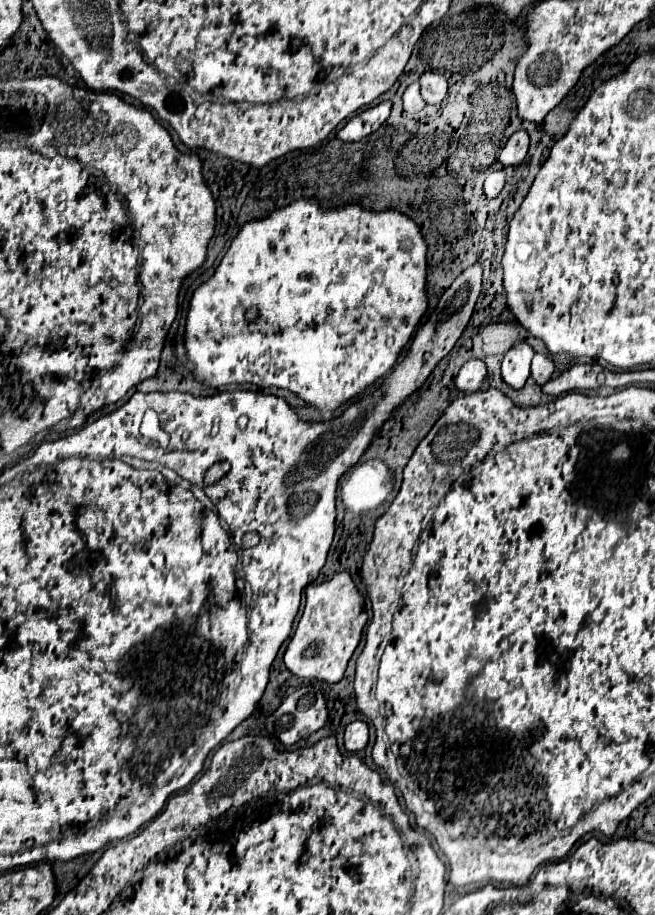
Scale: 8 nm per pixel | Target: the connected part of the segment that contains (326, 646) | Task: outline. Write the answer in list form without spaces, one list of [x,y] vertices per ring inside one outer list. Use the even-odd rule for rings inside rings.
[[[336,570],[334,576],[322,584],[310,584],[306,588],[306,606],[298,628],[284,652],[284,666],[302,680],[324,680],[336,684],[346,672],[346,664],[360,644],[362,630],[366,626],[364,598],[356,588],[350,570]]]

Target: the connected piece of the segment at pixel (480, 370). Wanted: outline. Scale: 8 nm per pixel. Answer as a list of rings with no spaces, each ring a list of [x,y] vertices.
[[[468,360],[454,378],[454,386],[464,392],[476,392],[486,378],[486,366],[482,360]]]

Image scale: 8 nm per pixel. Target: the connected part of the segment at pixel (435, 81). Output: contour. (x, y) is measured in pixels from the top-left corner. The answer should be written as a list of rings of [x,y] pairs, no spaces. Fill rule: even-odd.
[[[426,72],[420,76],[420,94],[426,104],[440,104],[448,92],[448,82],[436,72]]]

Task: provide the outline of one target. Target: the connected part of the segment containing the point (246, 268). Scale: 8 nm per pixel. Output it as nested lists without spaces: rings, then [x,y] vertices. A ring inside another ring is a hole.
[[[298,200],[274,212],[274,216],[266,216],[262,220],[252,220],[250,224],[246,224],[234,238],[216,274],[194,292],[190,300],[188,322],[186,322],[186,354],[190,362],[196,366],[194,378],[214,388],[230,384],[230,382],[236,382],[236,384],[250,382],[250,384],[256,384],[258,388],[270,388],[270,386],[286,388],[294,392],[296,396],[300,396],[308,406],[314,406],[326,418],[330,418],[336,410],[344,406],[344,402],[364,392],[364,388],[368,388],[376,378],[380,378],[382,374],[388,374],[396,366],[398,352],[408,344],[408,340],[412,338],[418,326],[420,316],[426,312],[424,284],[426,284],[426,244],[420,234],[420,228],[408,216],[396,210],[370,212],[356,204],[324,210],[318,204],[318,200]],[[252,306],[260,308],[260,318],[256,322],[246,324],[244,314]]]

